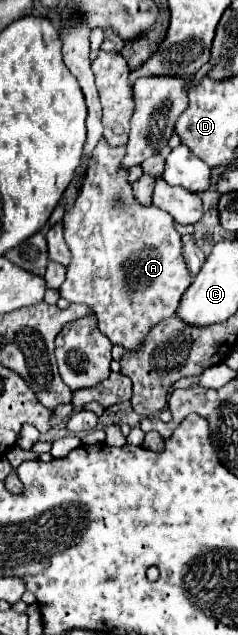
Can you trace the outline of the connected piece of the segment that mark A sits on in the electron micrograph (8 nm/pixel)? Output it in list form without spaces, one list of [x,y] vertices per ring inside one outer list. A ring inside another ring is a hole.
[[[104,140],[98,142],[92,162],[88,166],[82,192],[74,208],[64,216],[64,238],[70,246],[72,260],[68,274],[60,286],[60,296],[68,302],[90,306],[98,316],[98,328],[106,334],[112,344],[122,344],[126,350],[136,348],[148,328],[156,322],[174,316],[180,296],[190,286],[192,278],[182,258],[182,240],[174,228],[174,220],[156,206],[142,206],[128,182],[128,170],[122,168],[124,148],[110,148]]]

